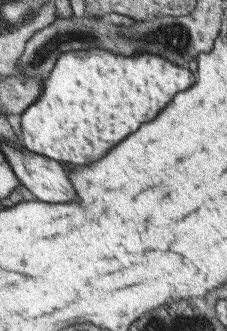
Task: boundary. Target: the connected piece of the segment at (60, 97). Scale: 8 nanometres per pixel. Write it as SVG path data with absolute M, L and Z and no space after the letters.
M99 48L89 50L73 50L62 53L53 65L53 70L47 79L41 82L42 91L39 97L21 114L23 147L30 152L37 152L39 155L49 156L51 159L57 159L59 162L70 163L73 167L92 164L93 161L99 161L103 155L107 155L109 149L113 149L119 141L123 141L127 135L139 129L141 123L147 123L159 115L161 109L167 107L167 103L179 94L181 91L188 90L195 83L195 75L187 68L186 65L179 67L176 63L171 63L168 59L155 54L135 54L126 56L116 52L107 51Z

